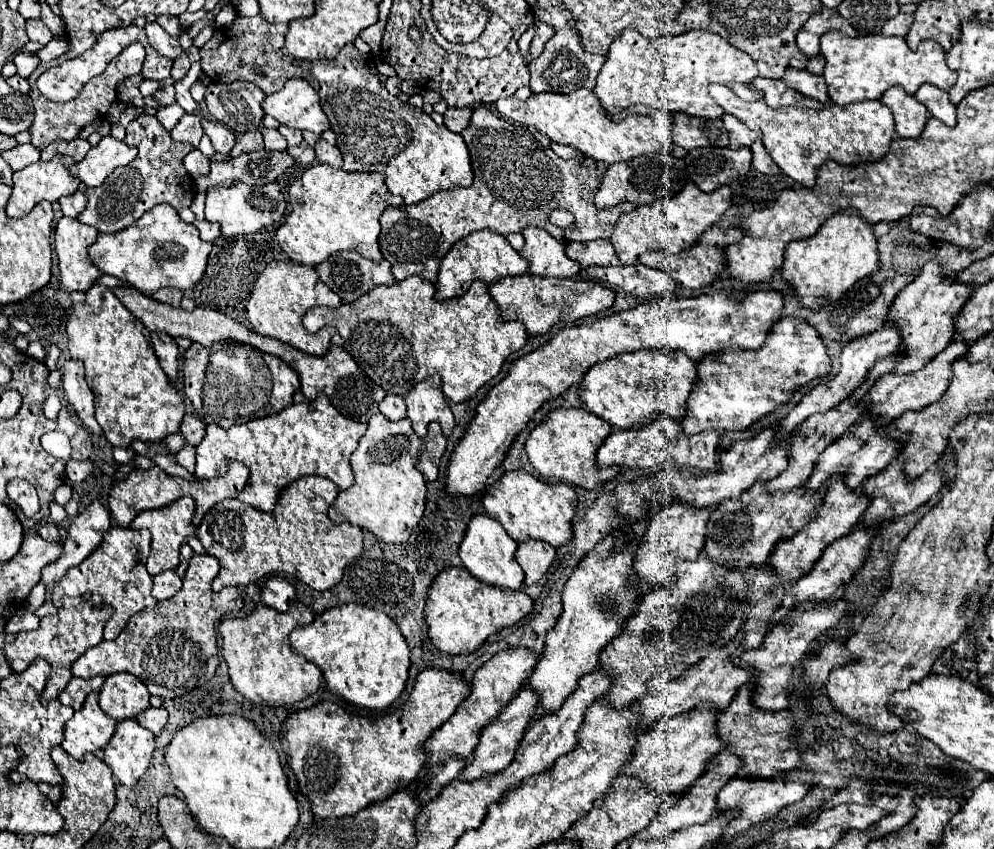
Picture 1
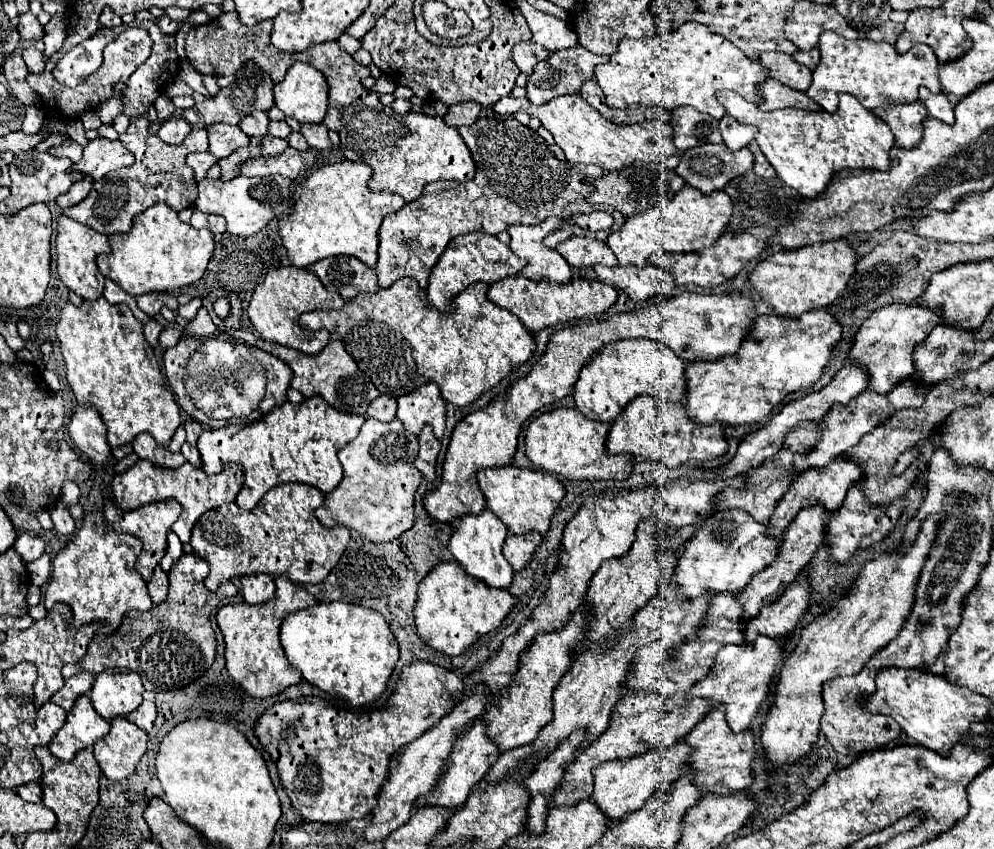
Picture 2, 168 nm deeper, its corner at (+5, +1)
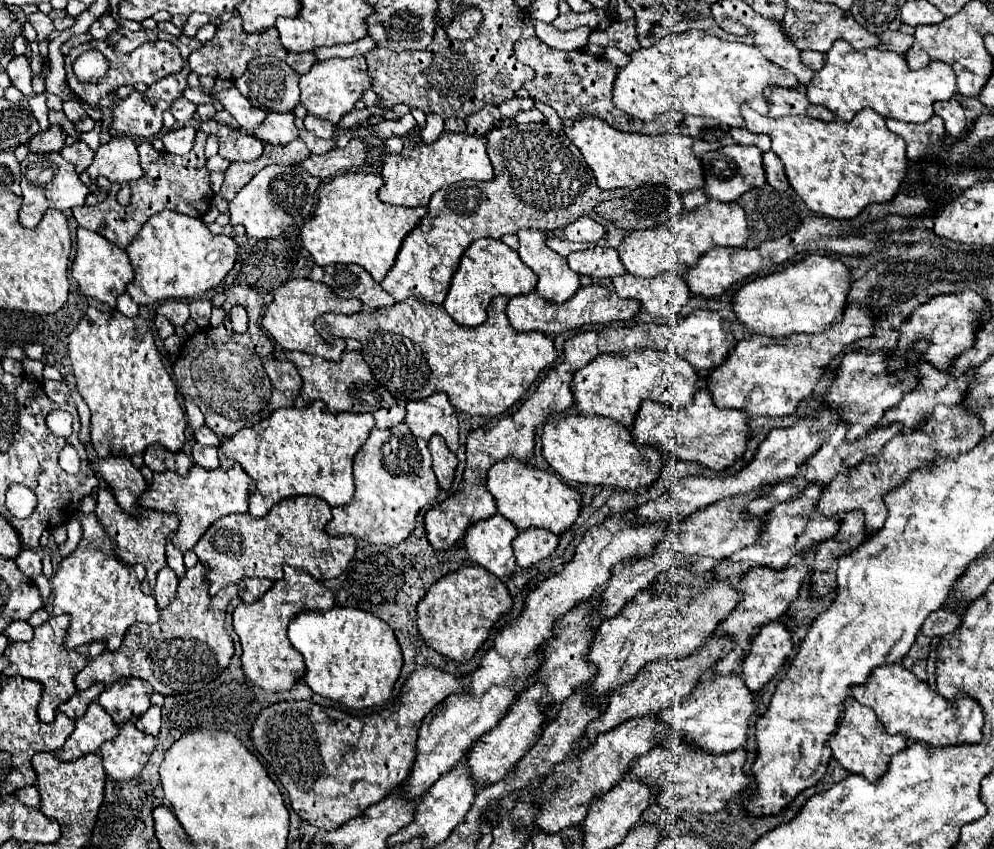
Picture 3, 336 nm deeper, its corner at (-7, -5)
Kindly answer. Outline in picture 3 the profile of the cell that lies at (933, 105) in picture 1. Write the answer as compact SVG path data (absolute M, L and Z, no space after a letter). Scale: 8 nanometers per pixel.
M951 98L947 102L937 102L935 104L935 114L941 116L945 120L945 130L949 136L961 136L967 128L967 122L965 122L965 112L961 108L961 104Z

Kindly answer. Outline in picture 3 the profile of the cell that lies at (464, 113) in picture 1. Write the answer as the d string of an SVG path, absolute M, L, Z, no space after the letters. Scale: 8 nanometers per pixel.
M487 104L485 108L473 112L465 122L467 122L467 134L471 136L485 136L489 130L495 128L495 124L501 120L499 108L493 104Z

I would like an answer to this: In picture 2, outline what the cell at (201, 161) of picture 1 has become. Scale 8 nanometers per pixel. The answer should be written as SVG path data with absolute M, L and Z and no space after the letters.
M199 152L199 154L189 154L187 156L187 164L195 170L195 178L201 180L201 178L205 178L207 170L213 164L217 164L217 158L211 152Z

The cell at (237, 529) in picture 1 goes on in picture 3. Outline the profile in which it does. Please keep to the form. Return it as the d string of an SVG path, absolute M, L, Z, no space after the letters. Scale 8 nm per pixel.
M291 496L275 504L263 518L247 514L233 514L217 520L193 548L203 564L209 566L207 580L211 582L209 596L215 596L221 588L237 584L243 578L269 578L279 580L283 576L283 564L295 570L311 574L317 582L337 578L351 562L357 548L355 538L333 538L325 532L331 520L331 506L317 496Z

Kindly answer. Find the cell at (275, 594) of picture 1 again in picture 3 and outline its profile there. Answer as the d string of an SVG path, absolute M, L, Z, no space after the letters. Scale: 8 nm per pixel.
M245 578L245 592L241 594L241 600L243 602L255 602L269 588L273 588L273 582L271 580L265 580L265 578Z

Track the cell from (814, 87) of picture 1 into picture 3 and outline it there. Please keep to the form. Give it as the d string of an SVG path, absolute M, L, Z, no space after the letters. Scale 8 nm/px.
M755 16L753 38L755 38L755 46L761 50L761 54L767 60L771 60L779 68L785 68L791 74L795 74L801 86L811 84L815 72L809 70L809 66L805 66L801 62L799 50L793 46L793 42L789 42L789 38L785 36L785 32L781 30L781 26L777 22Z

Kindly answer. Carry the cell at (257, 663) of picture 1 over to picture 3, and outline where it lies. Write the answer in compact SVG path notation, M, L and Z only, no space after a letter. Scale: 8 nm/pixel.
M285 566L285 576L275 582L275 586L261 598L261 602L245 604L241 602L233 612L233 628L241 638L243 654L241 668L245 676L255 682L265 692L285 692L291 690L295 682L305 676L303 656L291 646L287 638L287 624L301 612L325 612L333 608L333 592L329 592L321 582L305 572Z

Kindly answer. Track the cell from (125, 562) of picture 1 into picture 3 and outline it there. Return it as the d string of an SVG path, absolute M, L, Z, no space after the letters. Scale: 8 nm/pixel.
M95 512L77 514L77 518L83 526L83 538L77 550L61 560L55 576L51 578L51 614L69 614L73 618L65 636L67 648L77 648L81 644L105 638L107 649L115 651L120 647L123 636L131 624L153 624L159 620L159 610L155 598L141 592L141 582L147 574L145 566L131 566L117 558L117 542L105 534Z

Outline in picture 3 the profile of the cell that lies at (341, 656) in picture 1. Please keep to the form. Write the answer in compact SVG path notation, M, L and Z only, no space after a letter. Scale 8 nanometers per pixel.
M333 606L327 612L303 612L289 622L289 640L305 658L307 670L303 680L309 684L309 688L319 696L341 702L349 708L369 708L383 704L391 696L393 686L401 674L403 654L393 630L381 618L359 608Z

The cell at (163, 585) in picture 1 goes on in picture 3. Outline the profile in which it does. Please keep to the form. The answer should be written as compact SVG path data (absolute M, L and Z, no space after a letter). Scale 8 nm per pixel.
M169 566L161 568L157 572L157 584L153 590L153 596L157 600L159 610L163 610L171 604L171 600L175 598L175 590L177 590L177 574Z

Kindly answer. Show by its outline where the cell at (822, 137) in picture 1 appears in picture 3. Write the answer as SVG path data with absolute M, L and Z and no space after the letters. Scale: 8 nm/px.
M749 104L741 106L741 114L745 118L745 126L751 132L765 132L771 136L771 150L781 158L791 188L813 212L829 218L855 218L867 204L891 200L905 180L905 170L909 164L905 142L901 142L901 138L897 138L897 134L893 134L885 126L885 118L871 108L863 108L861 112L857 112L851 122L823 122L809 116L769 118L757 114Z

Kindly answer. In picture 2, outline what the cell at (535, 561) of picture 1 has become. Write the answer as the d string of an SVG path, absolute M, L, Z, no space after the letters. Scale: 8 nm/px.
M527 532L523 536L509 534L505 544L503 544L503 556L515 568L515 572L519 572L527 566L527 562L531 560L535 548L539 546L539 542L541 542L539 532Z

